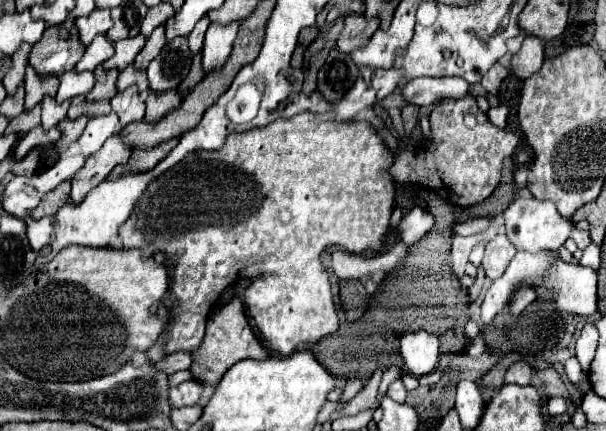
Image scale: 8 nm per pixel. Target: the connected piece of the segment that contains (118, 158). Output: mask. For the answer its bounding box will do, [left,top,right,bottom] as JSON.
[71,136,131,204]

